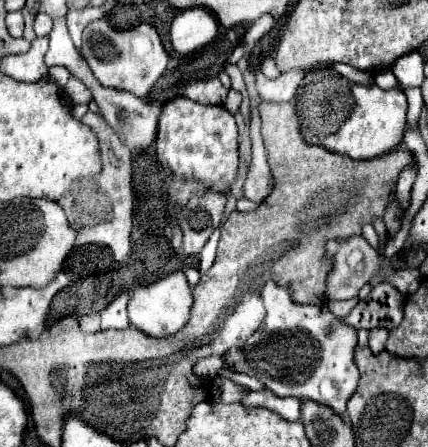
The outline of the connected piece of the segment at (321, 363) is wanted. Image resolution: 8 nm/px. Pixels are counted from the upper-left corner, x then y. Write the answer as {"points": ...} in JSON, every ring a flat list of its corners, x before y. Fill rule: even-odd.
{"points":[[274,281,264,285,262,301,266,307,264,323,260,323,242,349,230,349,222,355,226,365,238,373,260,379,264,387,278,397,312,399,346,417,346,401,358,383,358,369,354,363,358,331,340,321,326,305,302,305,292,301,292,291]]}

